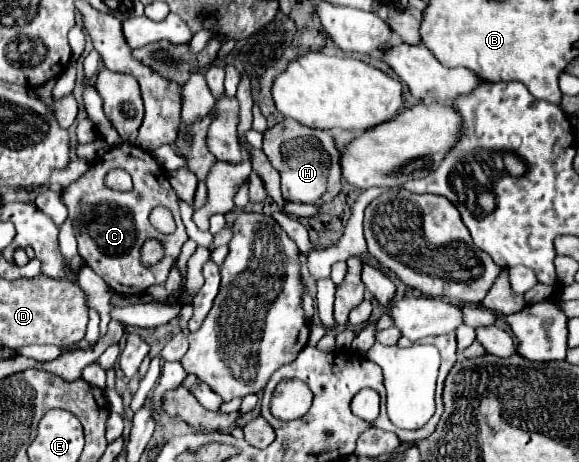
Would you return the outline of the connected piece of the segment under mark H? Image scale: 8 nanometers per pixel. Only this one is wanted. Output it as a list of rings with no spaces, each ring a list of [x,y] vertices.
[[[284,118],[282,122],[278,122],[276,126],[264,132],[262,152],[268,156],[272,166],[280,172],[284,200],[322,206],[330,202],[342,188],[340,164],[338,164],[340,152],[326,130],[314,130],[302,126],[292,118]]]

